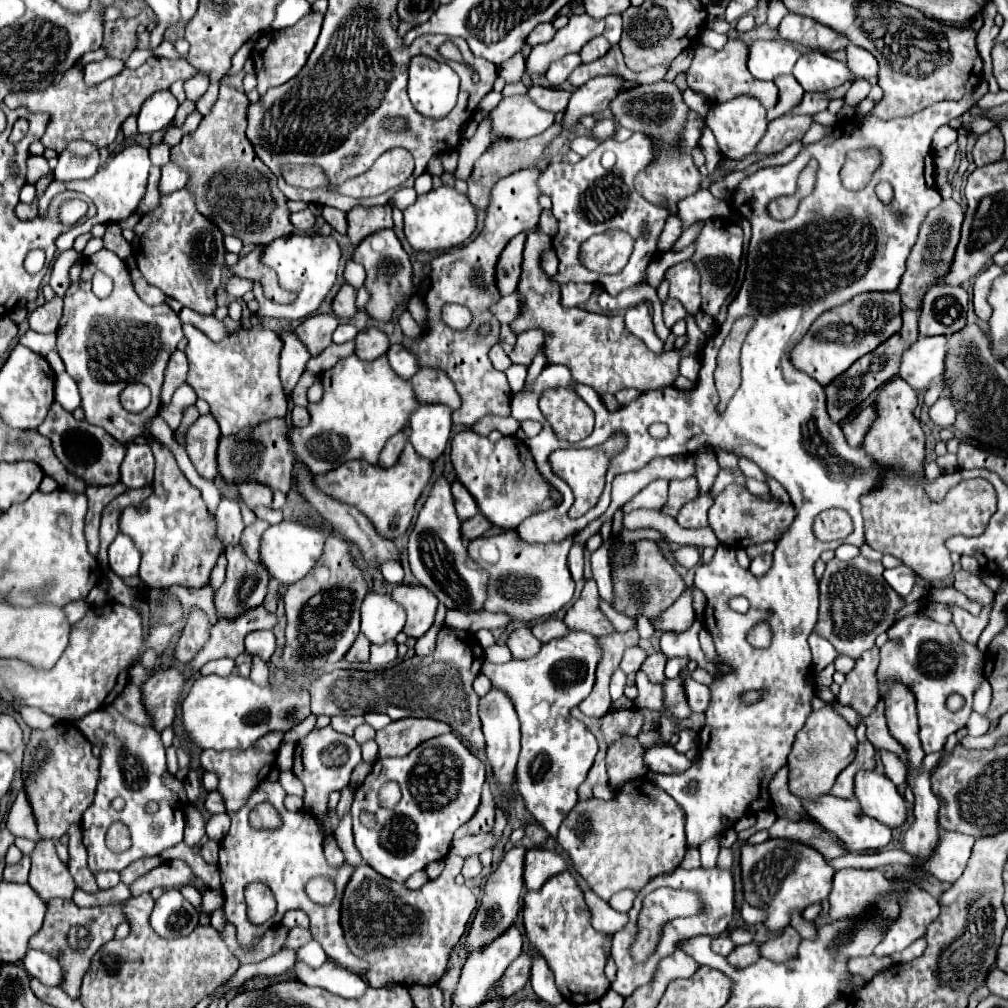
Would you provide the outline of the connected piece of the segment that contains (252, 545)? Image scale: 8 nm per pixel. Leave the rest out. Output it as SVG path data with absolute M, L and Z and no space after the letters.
M258 518L254 524L246 526L246 528L244 528L244 532L242 532L240 544L242 544L242 548L246 550L248 558L250 558L250 560L254 560L254 562L260 562L260 560L258 560L260 536L262 536L262 532L264 532L268 526L270 526L268 522L264 522L264 520L260 520L260 518Z

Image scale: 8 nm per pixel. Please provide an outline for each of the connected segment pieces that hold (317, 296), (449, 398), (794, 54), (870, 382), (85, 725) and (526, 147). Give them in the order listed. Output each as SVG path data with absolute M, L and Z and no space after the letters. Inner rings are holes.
M290 234L290 236L284 236L284 238L276 238L268 246L264 246L262 264L272 268L280 278L280 286L290 290L290 292L296 292L298 298L288 306L274 304L268 298L264 298L262 286L258 282L254 282L252 292L254 292L254 298L260 302L258 316L260 318L268 316L268 318L300 320L300 318L306 318L308 314L312 314L320 306L324 296L330 292L330 288L334 286L336 274L338 274L338 264L340 264L340 248L338 248L338 244L332 236Z
M422 368L408 382L414 386L420 404L442 404L442 406L450 406L450 410L458 410L460 396L454 390L452 380L444 372Z
M756 40L748 48L748 70L758 80L774 80L778 74L790 74L800 52L784 40Z
M902 310L902 330L894 336L890 336L886 342L882 342L882 346L878 346L876 350L872 350L870 354L864 354L858 362L854 362L844 374L840 374L838 378L834 378L824 390L826 390L826 398L828 398L828 414L834 422L842 422L864 398L868 398L878 386L886 384L888 380L892 380L898 374L898 366L900 366L900 358L902 352L918 338L918 312L916 310Z
M128 684L124 692L106 708L98 712L90 712L78 722L78 728L82 734L92 742L100 746L100 780L96 788L96 798L92 806L82 816L82 842L88 850L88 866L96 872L106 870L124 870L130 862L146 856L160 856L162 850L176 846L182 842L184 834L184 808L180 806L180 800L174 792L170 792L162 784L162 772L166 772L166 756L164 746L160 740L160 734L150 724L148 714L142 710L142 696L140 688ZM116 796L122 796L126 800L126 808L122 812L112 810L112 800ZM146 802L158 802L160 810L156 814L146 814L144 806ZM122 820L132 834L132 848L120 854L114 854L106 848L104 836L112 822Z
M554 124L554 126L552 126L550 130L546 130L546 132L542 134L542 138L538 138L538 140L502 140L502 142L492 144L492 146L474 162L474 170L472 170L472 174L468 176L468 198L470 198L470 202L472 202L476 208L484 210L484 208L488 206L488 202L490 202L490 190L492 190L492 186L494 186L500 178L510 176L510 174L514 172L514 164L526 164L528 158L532 158L532 156L542 156L542 152L548 148L548 144L550 144L554 138L558 138L560 132L562 132L562 126L560 126L560 124Z

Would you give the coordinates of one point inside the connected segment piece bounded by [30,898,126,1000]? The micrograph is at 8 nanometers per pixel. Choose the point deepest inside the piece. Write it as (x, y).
(72, 935)

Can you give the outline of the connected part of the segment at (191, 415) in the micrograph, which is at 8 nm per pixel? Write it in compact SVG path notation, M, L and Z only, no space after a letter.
M190 406L190 408L186 408L184 410L184 414L182 414L182 424L180 424L180 428L176 430L176 438L178 438L178 442L182 444L182 434L186 432L186 428L190 426L190 424L194 424L196 422L196 418L200 416L200 412L196 410L196 406Z

